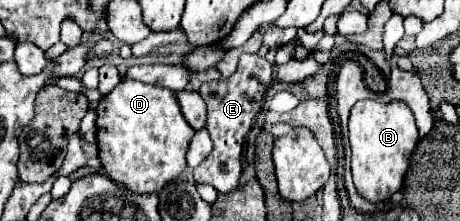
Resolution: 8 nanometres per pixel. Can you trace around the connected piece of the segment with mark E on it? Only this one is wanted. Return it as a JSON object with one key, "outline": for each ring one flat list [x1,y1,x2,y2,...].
{"outline":[[285,44,279,48,275,64,271,64,267,58,259,54,241,54,239,64,235,74,231,74,225,82,211,82,211,84,201,84,199,94,203,96,207,104,207,130,213,140,213,152,209,158,199,164,193,170,193,176,197,182,211,184,217,192,231,192,239,184,239,174,241,174,241,150,243,150,243,140,247,132,251,130,257,112,263,106,263,94,273,82,273,68,279,64,285,64,287,60,293,58,293,46]]}

